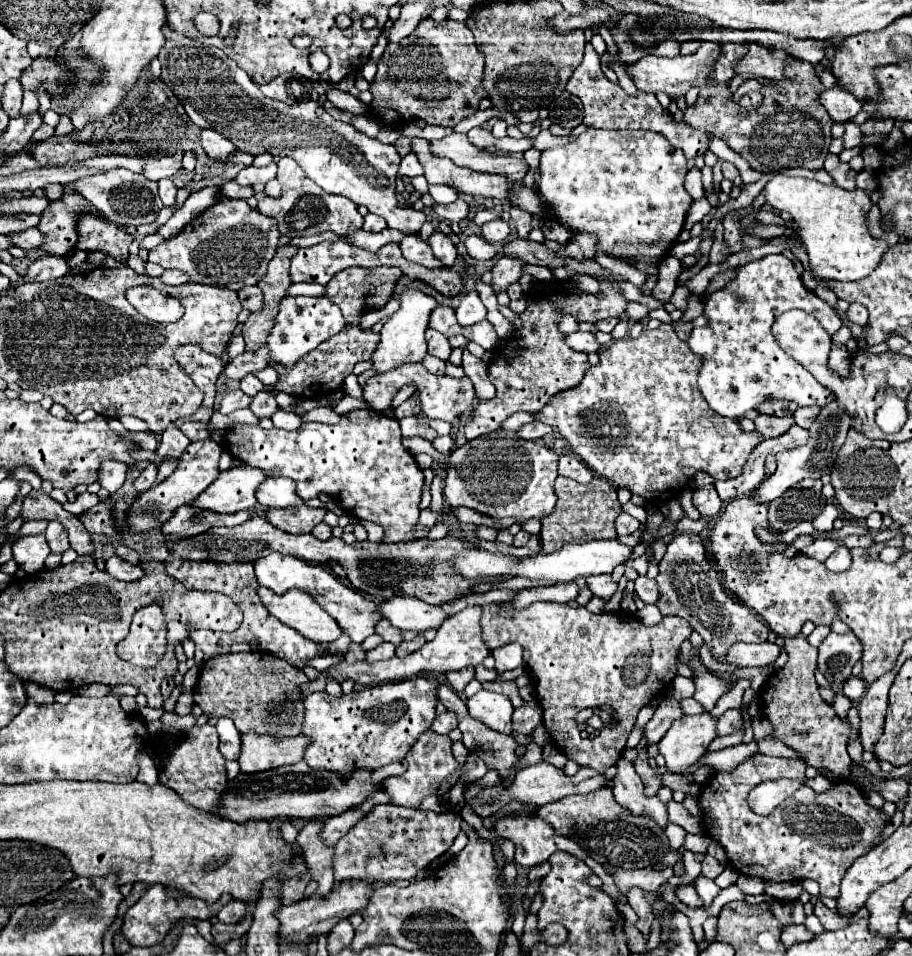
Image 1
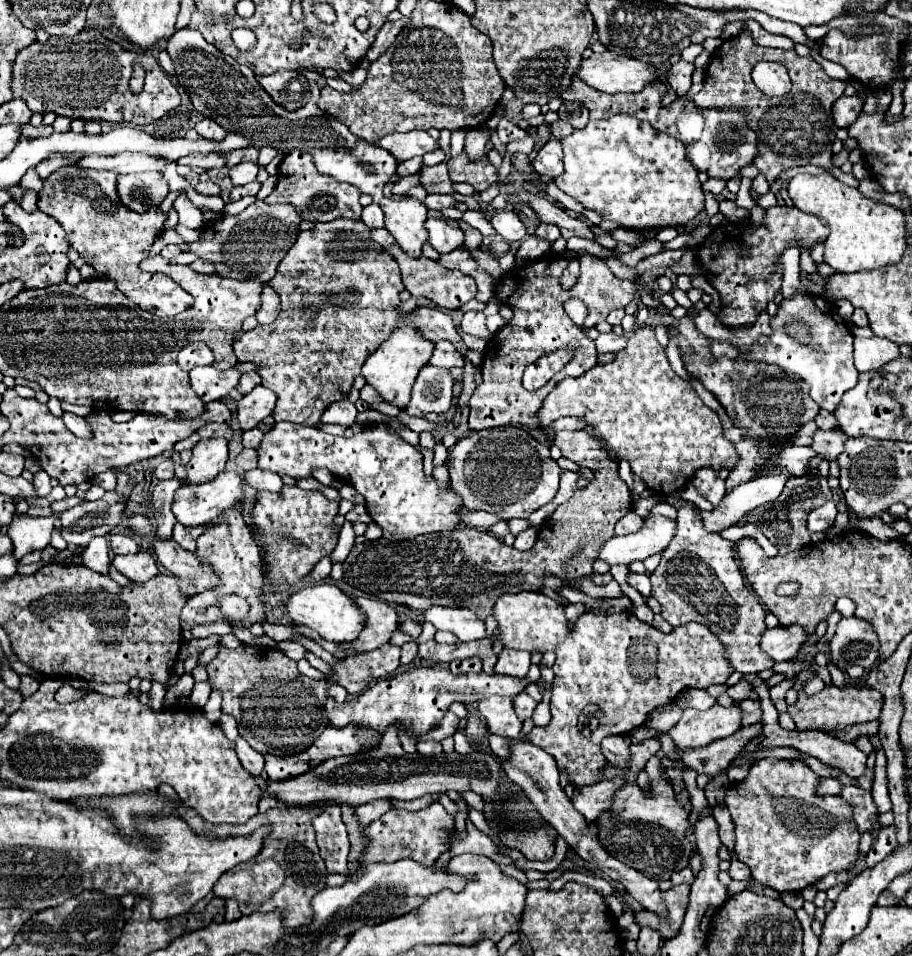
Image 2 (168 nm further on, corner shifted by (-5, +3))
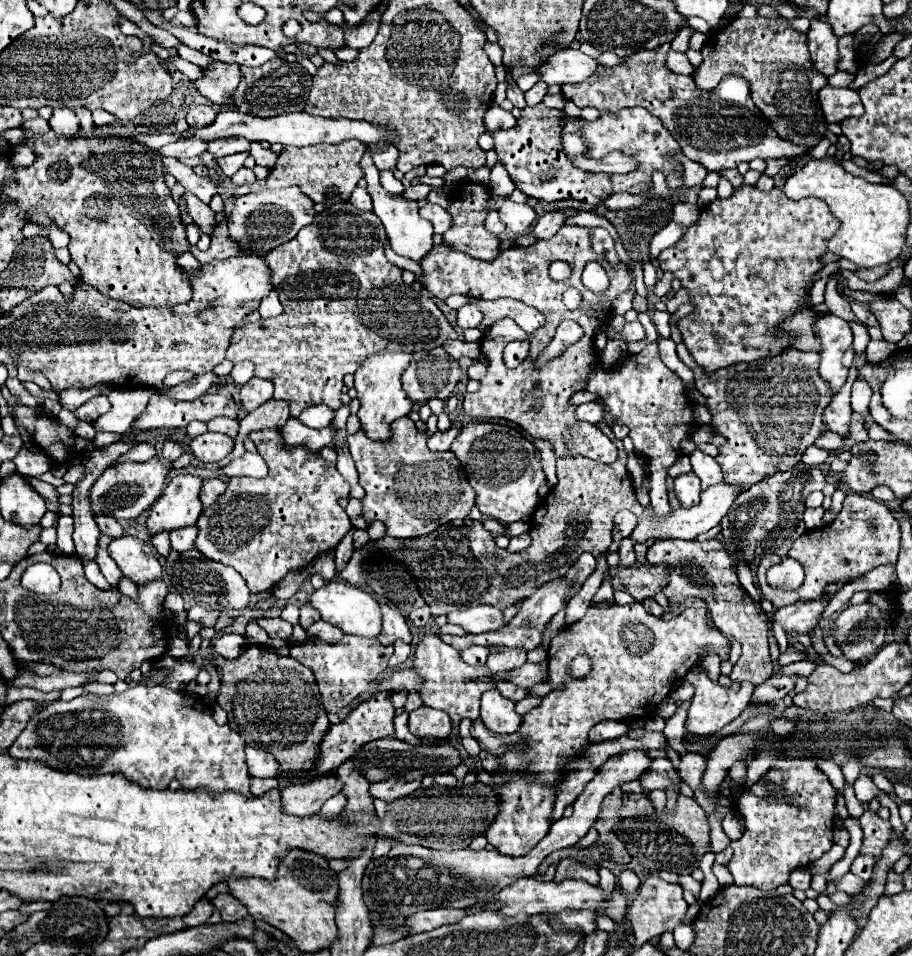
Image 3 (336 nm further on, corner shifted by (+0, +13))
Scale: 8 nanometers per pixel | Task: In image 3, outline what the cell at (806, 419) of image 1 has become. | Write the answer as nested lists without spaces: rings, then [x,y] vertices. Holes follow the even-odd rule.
[[[846,380],[842,390],[832,398],[832,402],[826,408],[824,420],[828,424],[828,430],[840,434],[842,438],[848,436],[850,432],[850,418],[852,418],[852,408],[850,408],[850,388],[854,384],[852,380]]]

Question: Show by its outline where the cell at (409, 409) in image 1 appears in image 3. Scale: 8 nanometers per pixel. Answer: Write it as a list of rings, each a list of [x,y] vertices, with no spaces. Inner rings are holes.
[[[434,348],[412,354],[410,366],[402,374],[402,384],[412,402],[424,404],[432,398],[450,398],[460,376],[458,362],[444,348]]]

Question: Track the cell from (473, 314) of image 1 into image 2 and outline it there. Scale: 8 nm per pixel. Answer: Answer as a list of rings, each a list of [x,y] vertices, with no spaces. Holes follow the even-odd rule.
[[[465,312],[461,320],[461,330],[479,338],[489,338],[489,330],[485,326],[485,314],[483,312]]]

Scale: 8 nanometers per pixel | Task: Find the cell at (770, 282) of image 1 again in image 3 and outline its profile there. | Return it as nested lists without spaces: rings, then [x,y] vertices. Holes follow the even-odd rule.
[[[820,316],[816,322],[818,328],[818,338],[822,342],[822,364],[820,364],[820,376],[830,384],[832,392],[838,392],[842,384],[848,378],[848,368],[842,364],[842,356],[852,344],[852,330],[846,320],[838,316]]]

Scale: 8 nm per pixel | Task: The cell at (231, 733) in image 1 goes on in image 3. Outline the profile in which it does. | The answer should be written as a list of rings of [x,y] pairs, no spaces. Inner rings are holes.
[[[246,746],[246,758],[248,758],[248,770],[256,778],[278,778],[278,774],[282,772],[280,764],[266,750]]]

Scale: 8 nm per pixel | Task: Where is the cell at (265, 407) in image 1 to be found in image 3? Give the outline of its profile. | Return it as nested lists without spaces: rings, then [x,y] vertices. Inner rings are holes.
[[[260,378],[248,380],[240,390],[244,410],[252,412],[258,406],[262,406],[264,402],[268,402],[272,398],[272,390],[274,390],[274,386],[270,384],[270,380],[260,380]]]

